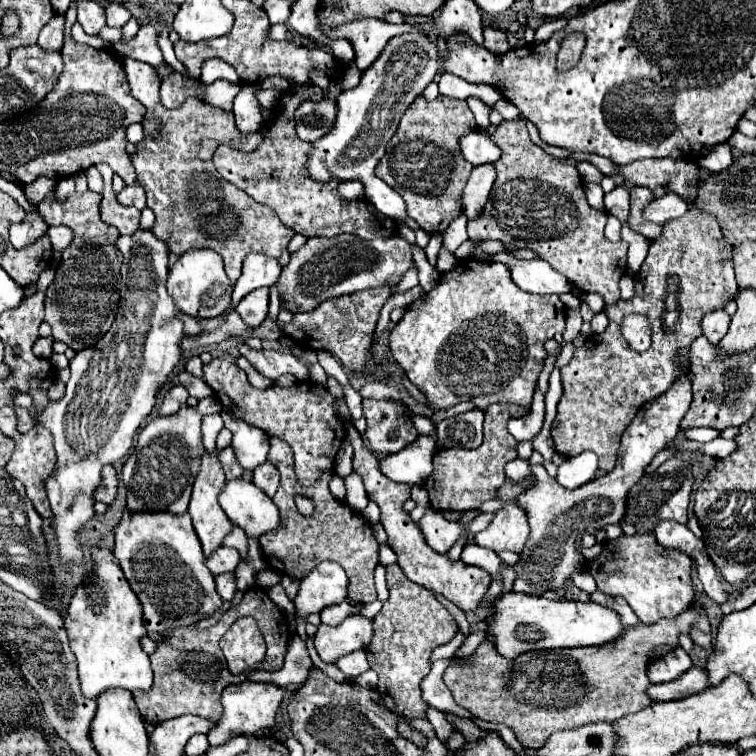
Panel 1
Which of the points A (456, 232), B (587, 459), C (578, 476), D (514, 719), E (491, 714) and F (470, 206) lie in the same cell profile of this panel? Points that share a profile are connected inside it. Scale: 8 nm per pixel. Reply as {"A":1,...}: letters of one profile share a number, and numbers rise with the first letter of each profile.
{"A":1,"B":2,"C":2,"D":3,"E":3,"F":4}

